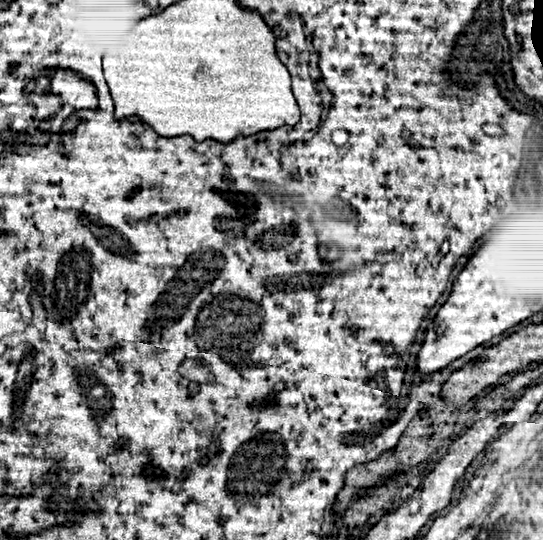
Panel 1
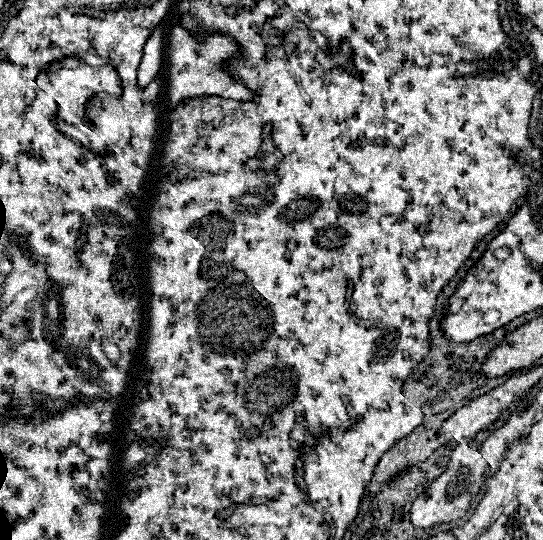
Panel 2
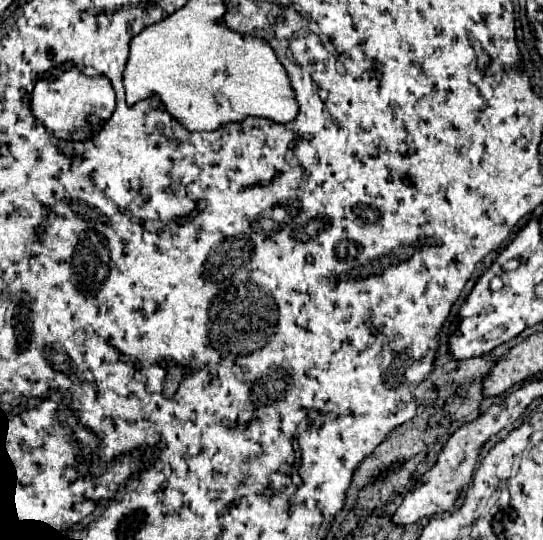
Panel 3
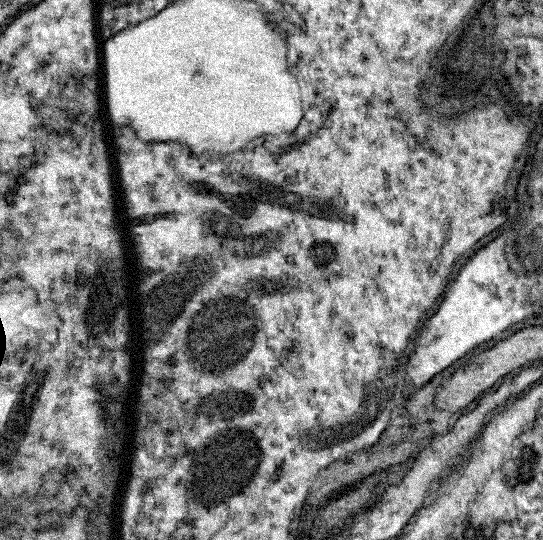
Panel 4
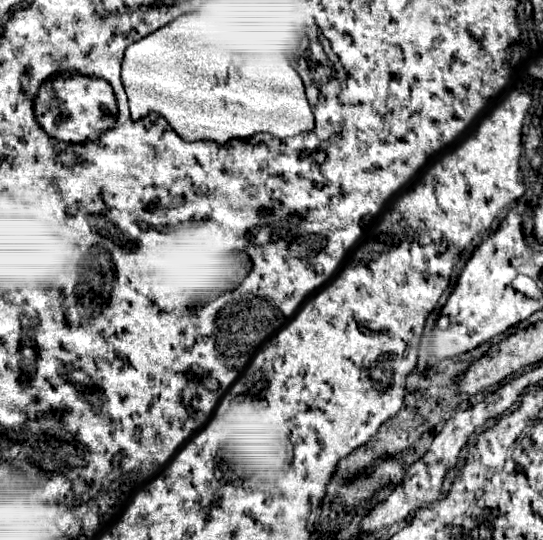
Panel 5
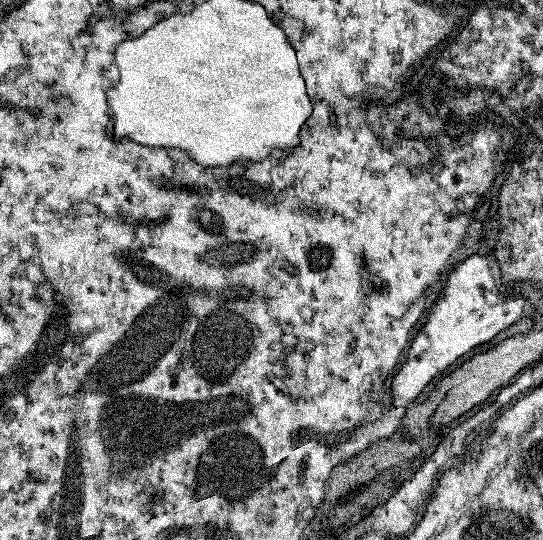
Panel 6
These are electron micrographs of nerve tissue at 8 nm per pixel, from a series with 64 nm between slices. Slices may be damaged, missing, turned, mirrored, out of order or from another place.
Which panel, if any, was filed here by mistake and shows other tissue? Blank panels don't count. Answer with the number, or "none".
none

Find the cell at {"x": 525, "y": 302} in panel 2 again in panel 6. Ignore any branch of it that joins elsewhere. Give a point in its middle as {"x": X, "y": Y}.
{"x": 462, "y": 320}

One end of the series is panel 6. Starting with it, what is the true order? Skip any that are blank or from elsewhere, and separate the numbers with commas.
6, 4, 1, 5, 3, 2

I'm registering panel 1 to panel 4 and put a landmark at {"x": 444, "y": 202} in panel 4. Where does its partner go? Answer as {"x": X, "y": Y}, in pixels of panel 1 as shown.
{"x": 442, "y": 201}

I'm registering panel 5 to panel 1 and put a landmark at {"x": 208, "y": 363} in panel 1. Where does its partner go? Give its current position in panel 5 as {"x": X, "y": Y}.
{"x": 206, "y": 369}

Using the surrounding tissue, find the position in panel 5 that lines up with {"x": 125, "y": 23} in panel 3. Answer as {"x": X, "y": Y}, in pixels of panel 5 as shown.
{"x": 129, "y": 27}

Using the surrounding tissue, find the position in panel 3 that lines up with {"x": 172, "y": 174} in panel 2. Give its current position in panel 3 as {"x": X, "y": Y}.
{"x": 209, "y": 188}

